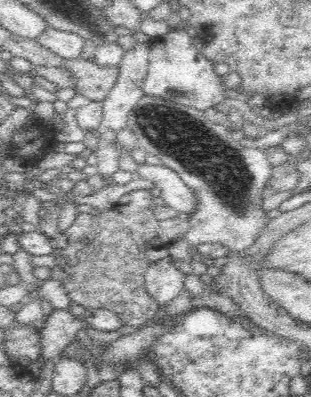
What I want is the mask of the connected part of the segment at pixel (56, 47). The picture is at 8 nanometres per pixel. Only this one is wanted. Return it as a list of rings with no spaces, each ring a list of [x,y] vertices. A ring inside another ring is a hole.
[[[47,27],[36,39],[41,46],[67,60],[73,60],[83,55],[84,39],[73,32],[59,31]]]

